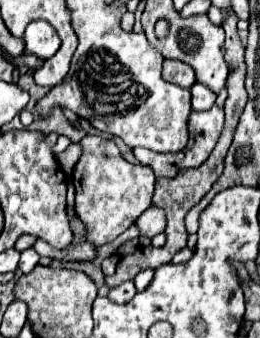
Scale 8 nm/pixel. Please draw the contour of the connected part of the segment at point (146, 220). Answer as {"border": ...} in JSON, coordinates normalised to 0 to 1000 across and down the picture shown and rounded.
{"border":[[[577,609],[577,615],[531,645],[523,669],[538,675],[538,692],[585,704],[585,698],[631,686],[631,675],[638,675],[638,633],[631,633],[631,621],[608,615],[608,609]]]}

